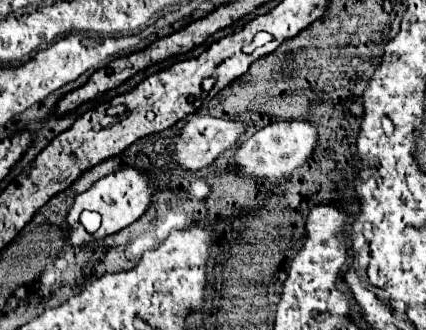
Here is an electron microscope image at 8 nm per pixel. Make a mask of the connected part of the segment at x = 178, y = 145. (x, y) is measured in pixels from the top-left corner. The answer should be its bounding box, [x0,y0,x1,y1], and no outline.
[173,115,245,171]

